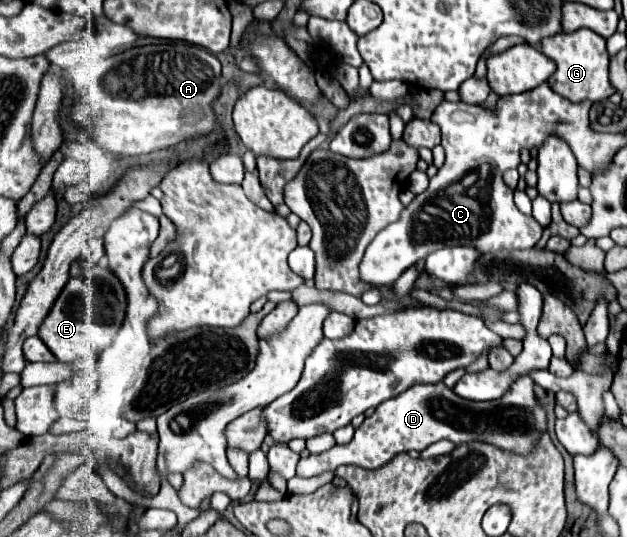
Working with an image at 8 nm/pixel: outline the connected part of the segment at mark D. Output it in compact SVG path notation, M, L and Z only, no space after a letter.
M520 376L510 390L496 402L466 402L456 396L444 382L438 384L418 384L388 398L376 406L374 414L366 418L350 444L334 446L322 454L310 454L302 458L296 466L296 476L312 478L326 470L336 470L342 464L352 464L360 468L380 468L390 462L400 452L418 450L446 438L454 444L464 442L490 442L504 450L516 454L528 454L534 448L534 440L546 430L546 410L534 396L534 380L530 376Z

